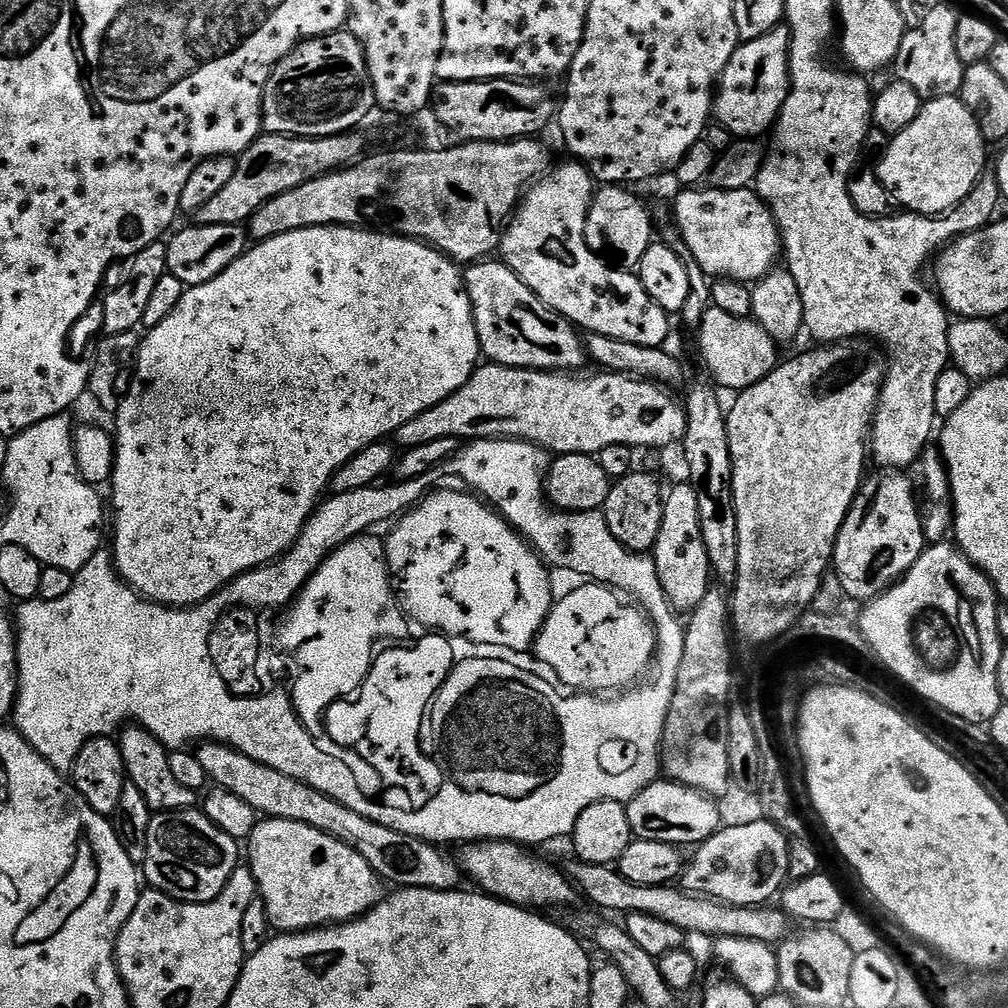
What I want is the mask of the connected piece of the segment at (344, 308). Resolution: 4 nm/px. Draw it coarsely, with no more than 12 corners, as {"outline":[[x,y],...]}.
{"outline":[[253,243],[141,339],[110,552],[279,561],[482,353],[457,261]]}

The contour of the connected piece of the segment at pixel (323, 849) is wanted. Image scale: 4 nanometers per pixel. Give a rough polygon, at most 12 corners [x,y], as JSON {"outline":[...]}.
{"outline":[[261,819],[246,864],[280,934],[355,920],[382,896],[358,850]]}

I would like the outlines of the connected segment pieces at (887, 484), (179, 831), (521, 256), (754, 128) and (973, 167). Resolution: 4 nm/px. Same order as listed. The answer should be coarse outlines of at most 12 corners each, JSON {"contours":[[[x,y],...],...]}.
{"contours":[[[907,471],[865,475],[831,567],[867,602],[924,552]],[[203,810],[158,812],[142,876],[183,904],[226,886],[242,848]],[[583,163],[555,165],[503,263],[577,329],[667,345],[669,313],[586,242]],[[787,27],[743,41],[720,75],[714,116],[760,138],[790,87]],[[959,95],[927,101],[874,168],[901,209],[951,212],[985,175]]]}

